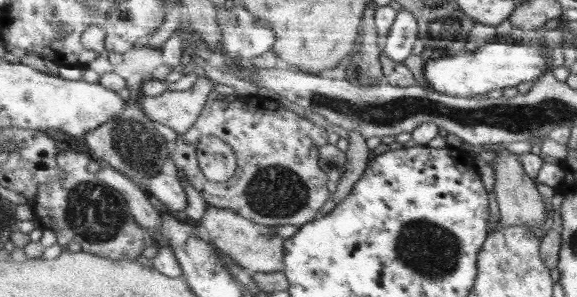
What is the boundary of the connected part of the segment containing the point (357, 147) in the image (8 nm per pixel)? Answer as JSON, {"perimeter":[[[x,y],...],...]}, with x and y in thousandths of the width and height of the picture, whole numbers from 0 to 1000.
{"perimeter":[[[605,444],[601,471],[607,492],[598,512],[600,569],[586,603],[582,646],[574,657],[574,670],[584,687],[608,650],[610,630],[624,606],[640,552],[638,525],[643,519],[643,505],[636,498],[636,471],[620,444]]]}

